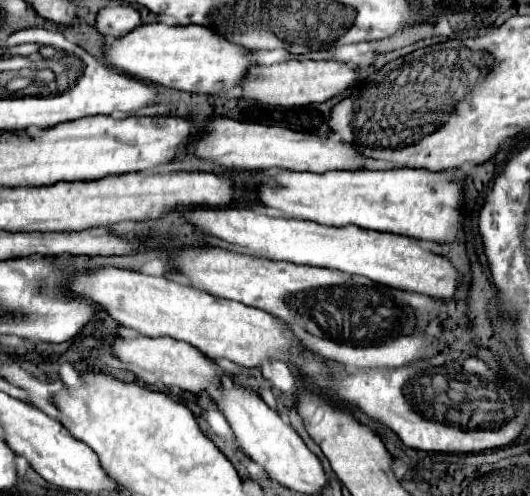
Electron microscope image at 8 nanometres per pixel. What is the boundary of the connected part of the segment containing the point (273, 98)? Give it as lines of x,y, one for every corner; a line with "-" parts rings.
284,61
276,65
254,65
240,81
242,99
252,99
272,107
304,107
310,103
322,103
356,81
358,73
346,63
336,61

